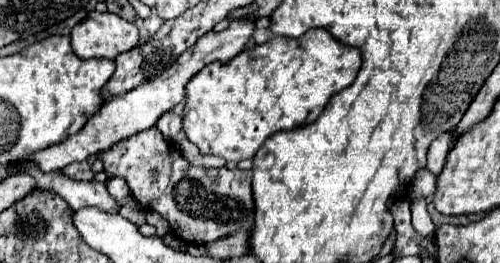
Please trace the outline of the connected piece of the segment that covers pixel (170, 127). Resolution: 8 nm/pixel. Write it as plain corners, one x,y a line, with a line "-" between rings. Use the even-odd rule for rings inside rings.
168,111
166,115
162,115
158,119
156,127
162,131
162,135
164,135
166,141
174,141
174,137
178,135
178,131
182,129
182,117
176,115
176,113
172,113
172,111

